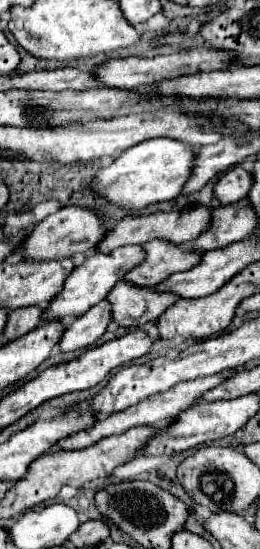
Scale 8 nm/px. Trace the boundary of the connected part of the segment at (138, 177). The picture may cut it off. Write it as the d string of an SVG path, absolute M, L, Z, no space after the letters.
M148 139L126 149L118 159L102 167L94 179L94 185L98 193L104 195L108 201L130 209L142 209L152 203L170 201L182 193L184 185L192 177L196 155L196 149L176 139Z

